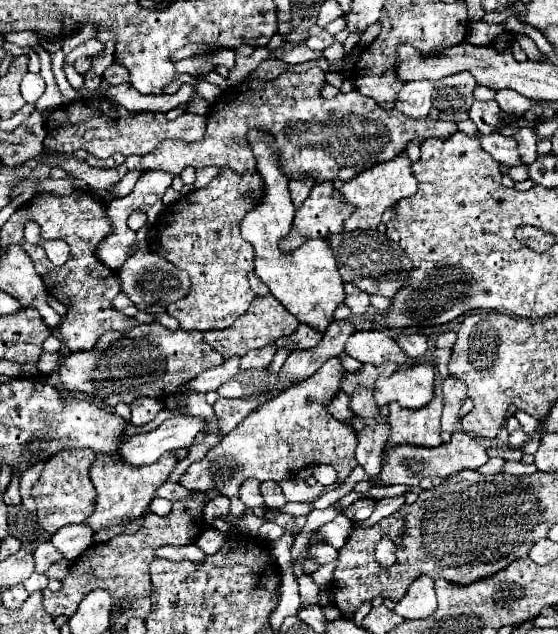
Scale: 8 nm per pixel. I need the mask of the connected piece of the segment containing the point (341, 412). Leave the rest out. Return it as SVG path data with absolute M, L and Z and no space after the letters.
M340 391L340 393L332 399L332 403L328 405L328 411L330 411L338 421L342 421L344 425L354 427L354 425L352 425L354 413L352 413L352 409L350 409L350 397L348 397L344 391Z

